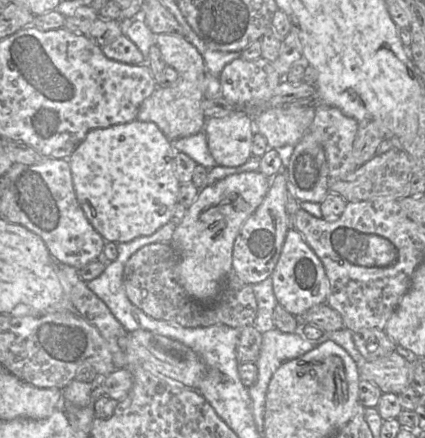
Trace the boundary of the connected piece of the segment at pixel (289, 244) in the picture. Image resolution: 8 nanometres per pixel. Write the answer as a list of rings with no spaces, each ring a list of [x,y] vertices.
[[[296,229],[286,234],[281,254],[271,275],[273,293],[277,302],[294,316],[325,303],[328,296],[328,279],[319,257]]]

